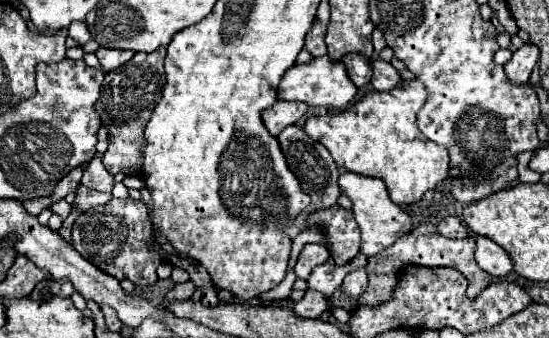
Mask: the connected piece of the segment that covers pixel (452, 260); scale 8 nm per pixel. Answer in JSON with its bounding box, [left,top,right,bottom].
[359,225,493,305]

